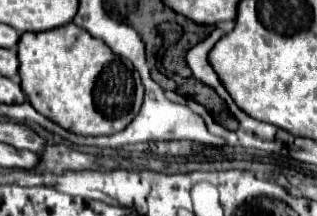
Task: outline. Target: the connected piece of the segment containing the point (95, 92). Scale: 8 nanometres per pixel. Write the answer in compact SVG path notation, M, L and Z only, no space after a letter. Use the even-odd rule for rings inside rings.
M74 22L46 30L46 32L26 32L18 40L18 74L20 86L26 92L28 102L46 118L60 124L64 130L78 136L88 136L84 132L120 132L132 122L142 106L142 82L140 74L126 62L116 56L102 40L90 38L86 30L78 28Z

